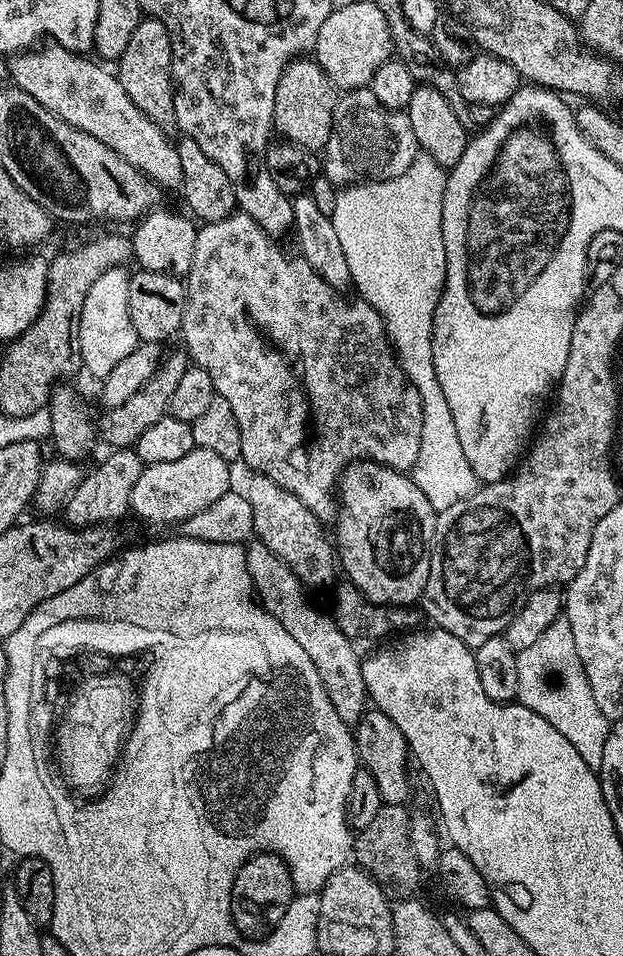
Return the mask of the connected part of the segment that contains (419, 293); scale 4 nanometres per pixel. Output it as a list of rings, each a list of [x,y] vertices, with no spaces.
[[[418,154],[410,162],[410,170],[398,174],[398,178],[341,187],[331,217],[350,266],[351,287],[357,288],[359,299],[374,306],[384,319],[402,370],[422,398],[422,442],[410,475],[437,513],[470,498],[478,487],[474,470],[470,470],[470,462],[462,454],[462,442],[458,442],[458,430],[454,430],[454,414],[450,414],[434,370],[434,310],[446,282],[442,198],[447,181],[444,167],[434,158]]]

